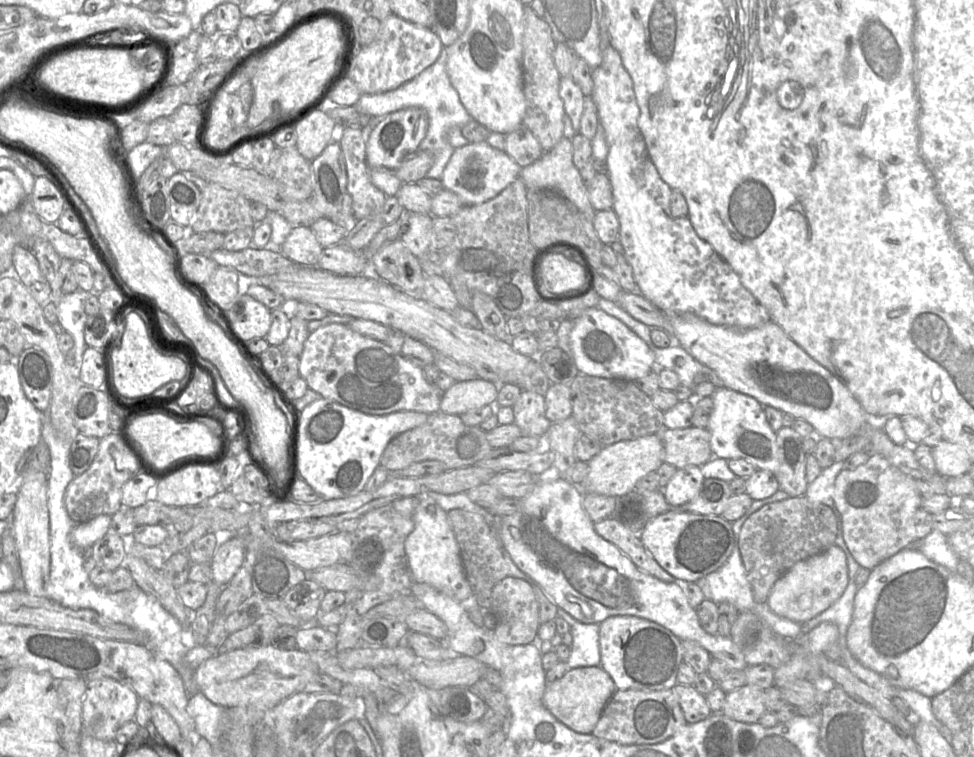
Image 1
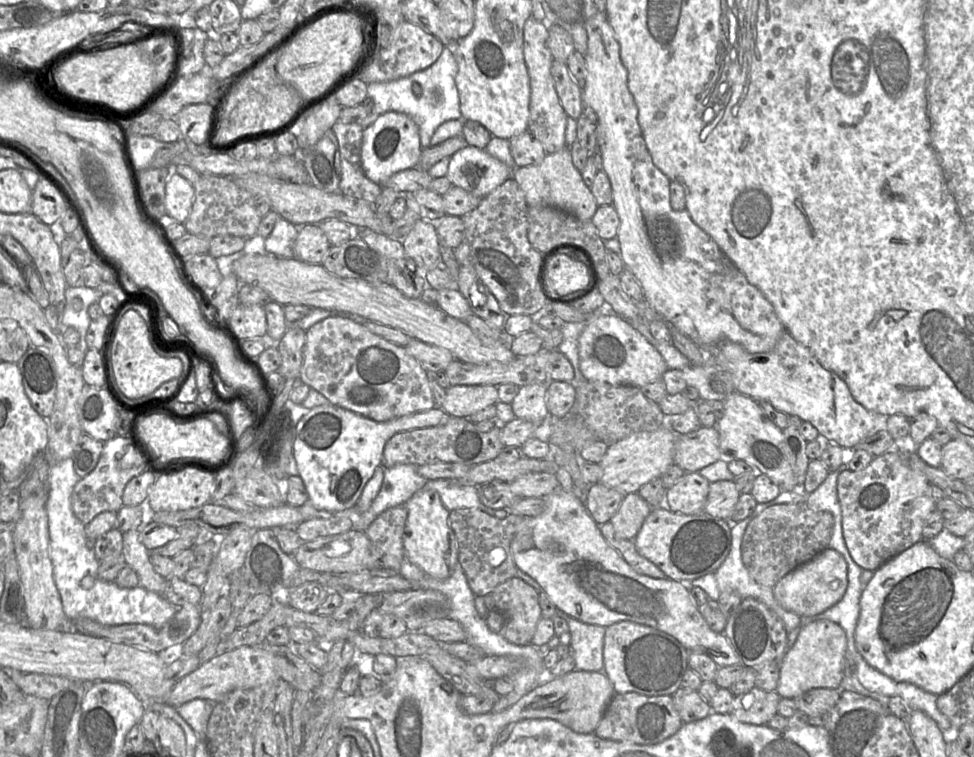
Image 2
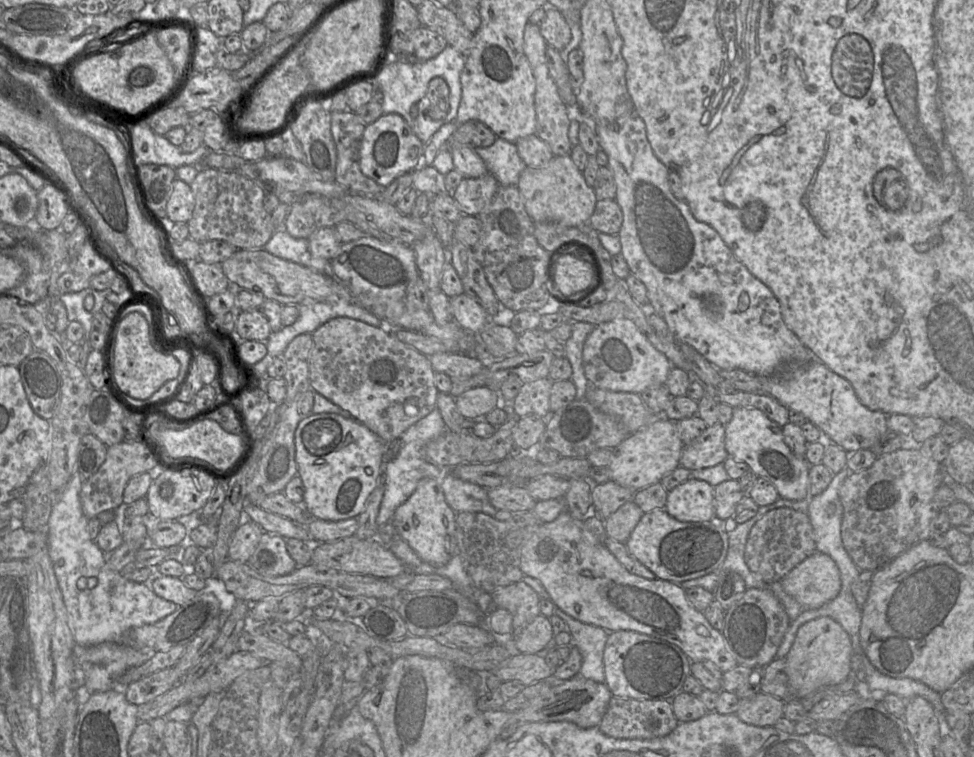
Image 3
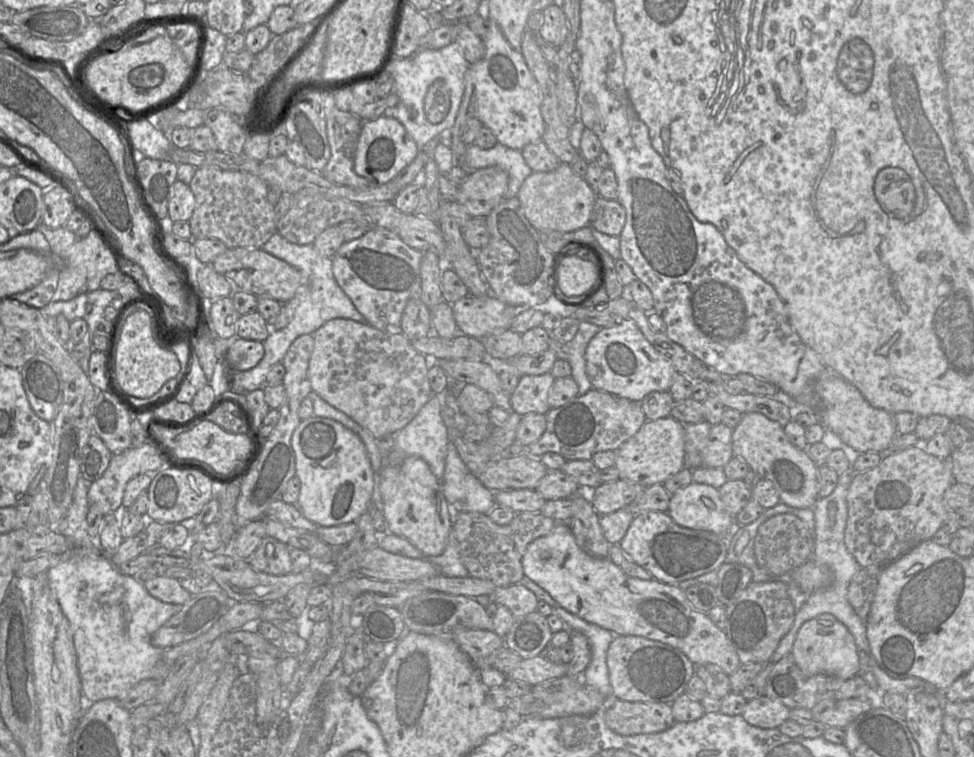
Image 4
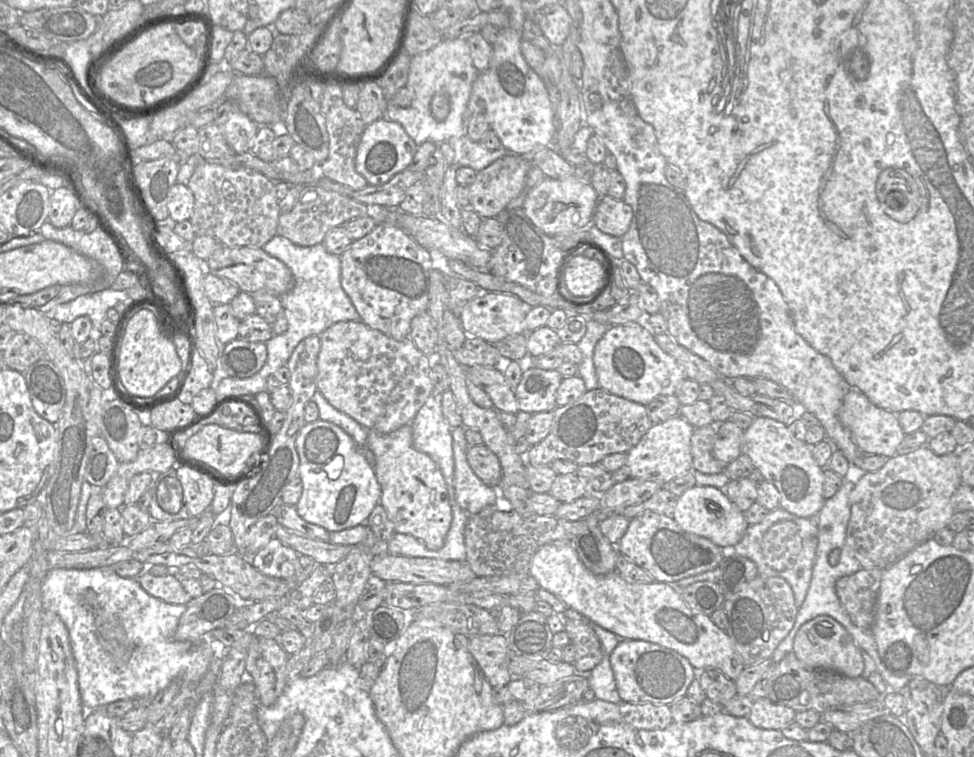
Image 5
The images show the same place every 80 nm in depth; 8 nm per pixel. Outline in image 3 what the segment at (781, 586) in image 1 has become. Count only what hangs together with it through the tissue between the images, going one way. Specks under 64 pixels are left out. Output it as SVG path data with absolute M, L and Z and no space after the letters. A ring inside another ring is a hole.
M819 551L798 564L780 582L785 593L804 610L822 607L836 598L841 590L837 564Z

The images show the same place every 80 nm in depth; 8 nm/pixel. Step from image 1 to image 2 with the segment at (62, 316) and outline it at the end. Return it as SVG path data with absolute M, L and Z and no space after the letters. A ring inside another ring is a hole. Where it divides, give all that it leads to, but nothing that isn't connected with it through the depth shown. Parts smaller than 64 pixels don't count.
M67 286L65 290L65 307L61 315L61 323L75 328L80 340L77 343L81 353L89 349L86 343L86 333L91 323L88 308L93 303L98 303L101 293L94 288L86 286Z

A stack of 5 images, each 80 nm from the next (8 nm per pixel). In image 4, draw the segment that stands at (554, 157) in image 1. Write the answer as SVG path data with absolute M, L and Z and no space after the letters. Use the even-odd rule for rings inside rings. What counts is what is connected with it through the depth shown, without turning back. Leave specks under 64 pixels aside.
M560 163L551 172L533 172L518 193L527 220L539 232L574 232L588 226L597 197L585 179L578 176L568 163Z

